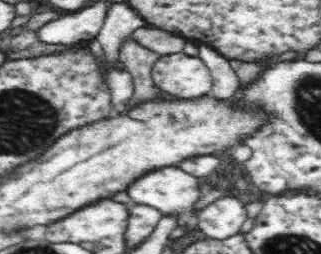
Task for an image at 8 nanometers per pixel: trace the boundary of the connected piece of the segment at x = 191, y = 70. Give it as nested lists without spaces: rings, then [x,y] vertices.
[[[185,53],[161,56],[154,64],[153,81],[163,92],[193,100],[209,96],[212,91],[212,75],[199,57]]]

